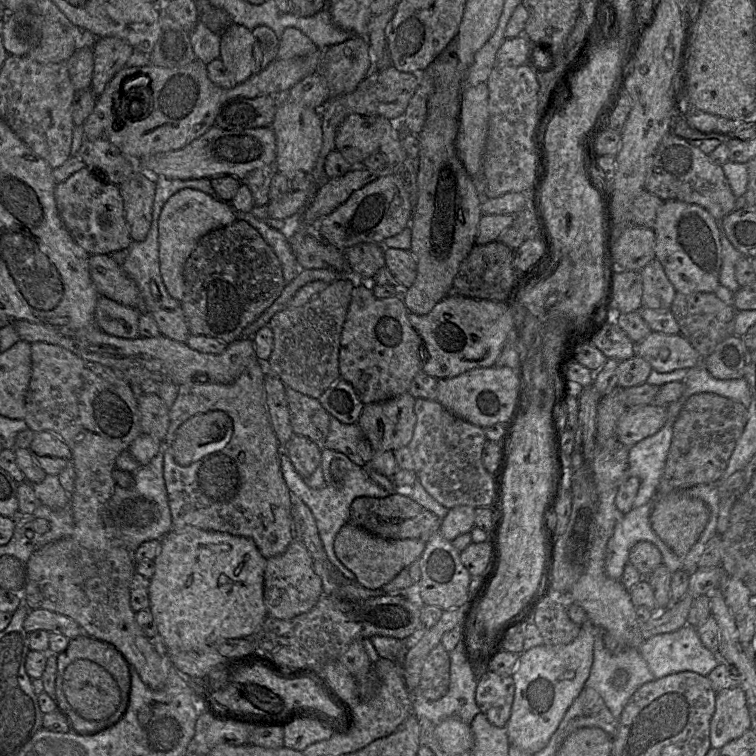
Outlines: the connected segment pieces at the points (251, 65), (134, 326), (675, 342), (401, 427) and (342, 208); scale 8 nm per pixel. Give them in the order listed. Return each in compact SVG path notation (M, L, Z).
M230 24L221 34L220 59L235 84L242 83L255 73L254 37L242 25Z
M105 296L97 300L94 319L95 324L105 333L127 339L139 336L140 312L132 307L122 305Z
M652 331L647 338L635 343L635 355L645 359L652 369L661 373L702 364L700 354L681 334Z
M403 393L383 402L367 404L358 425L375 451L394 451L409 445L416 425L416 399Z
M396 173L378 176L355 190L349 198L318 223L319 234L331 245L345 251L358 243L382 244L386 238L402 232L413 213L411 197Z

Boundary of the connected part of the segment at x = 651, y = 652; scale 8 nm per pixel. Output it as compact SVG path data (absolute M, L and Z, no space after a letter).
M685 625L673 632L660 633L649 639L644 639L638 650L655 678L681 671L693 671L700 675L708 676L721 661L717 654L703 645L697 628L689 625Z

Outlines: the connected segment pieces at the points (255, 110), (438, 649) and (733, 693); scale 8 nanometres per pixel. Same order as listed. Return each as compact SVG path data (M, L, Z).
M272 95L254 98L235 98L219 109L215 126L224 130L246 130L271 126L278 107Z
M439 644L427 655L420 675L419 694L428 700L446 695L450 683L450 653Z
M740 686L717 692L715 711L710 721L710 743L720 749L751 728L744 691Z

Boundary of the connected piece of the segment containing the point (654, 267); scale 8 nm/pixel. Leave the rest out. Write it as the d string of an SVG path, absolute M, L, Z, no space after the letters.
M655 258L640 273L643 284L642 306L654 310L669 310L676 290L661 263Z

